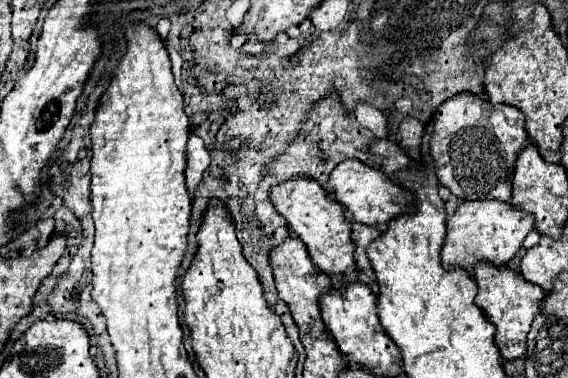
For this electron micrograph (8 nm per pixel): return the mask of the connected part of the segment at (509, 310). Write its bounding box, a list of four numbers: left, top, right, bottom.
[474,261,544,359]

